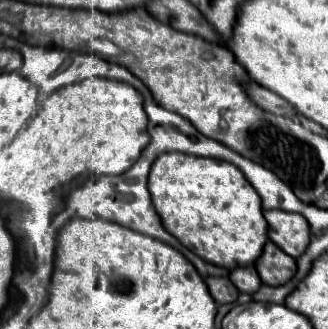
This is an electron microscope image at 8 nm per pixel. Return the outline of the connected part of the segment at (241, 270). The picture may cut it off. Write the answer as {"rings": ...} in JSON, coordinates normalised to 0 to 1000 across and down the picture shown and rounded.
{"rings":[[[726,812],[701,824],[701,854],[744,891],[780,891],[793,878],[793,842],[774,812]]]}

